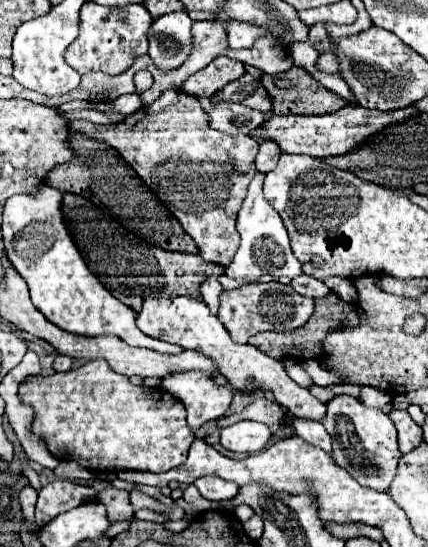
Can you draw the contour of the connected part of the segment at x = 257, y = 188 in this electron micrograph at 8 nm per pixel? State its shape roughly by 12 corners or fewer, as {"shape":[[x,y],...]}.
{"shape":[[255,173],[237,215],[229,277],[297,277],[279,213]]}

